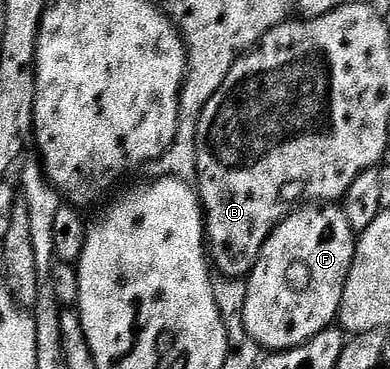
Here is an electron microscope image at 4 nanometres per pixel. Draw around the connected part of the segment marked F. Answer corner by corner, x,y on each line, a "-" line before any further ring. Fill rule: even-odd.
309,204
304,208
294,209
288,218
283,219
273,229
271,236
263,244
263,252
259,252
259,260
255,264
255,268
247,276
249,287
247,288
247,300
243,308
243,320
247,332
258,346
269,352
290,350
296,346
301,346
307,340
311,340
319,332
323,332
328,326
334,325
338,321
341,313
341,301
343,300
343,288
347,284
347,276
351,272
351,264
357,251
357,240
358,235
354,234
351,224
347,224
347,216
341,211
340,205
337,204

